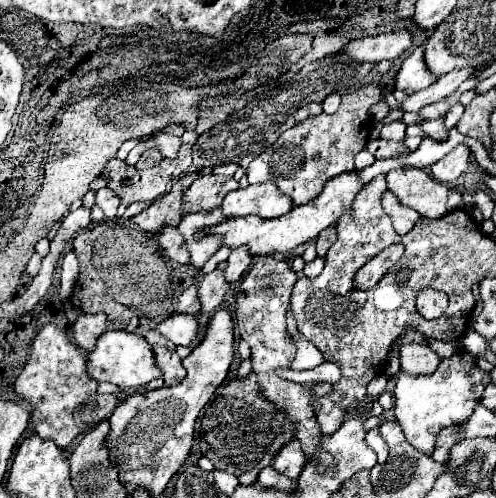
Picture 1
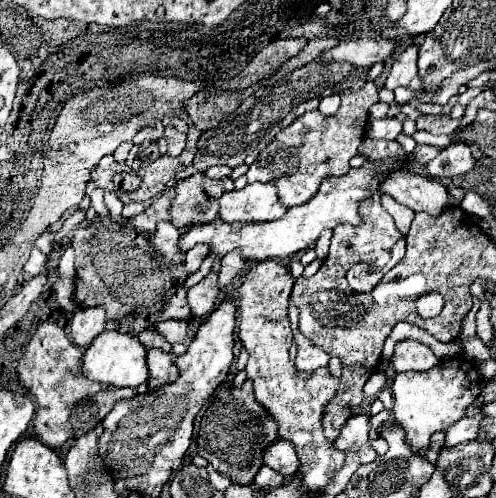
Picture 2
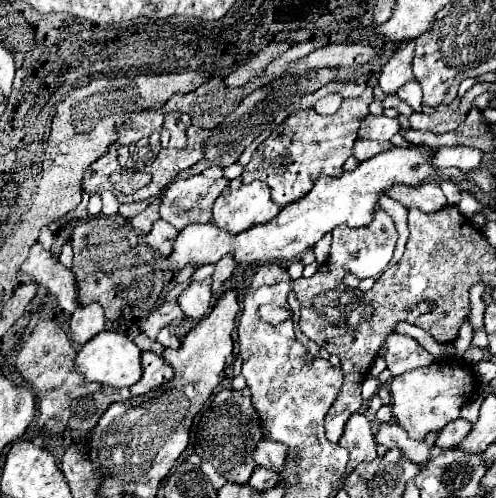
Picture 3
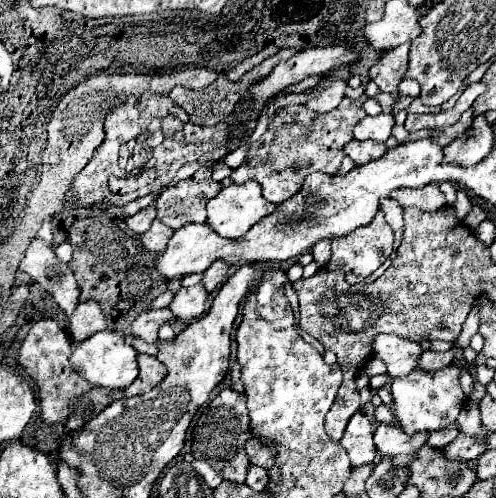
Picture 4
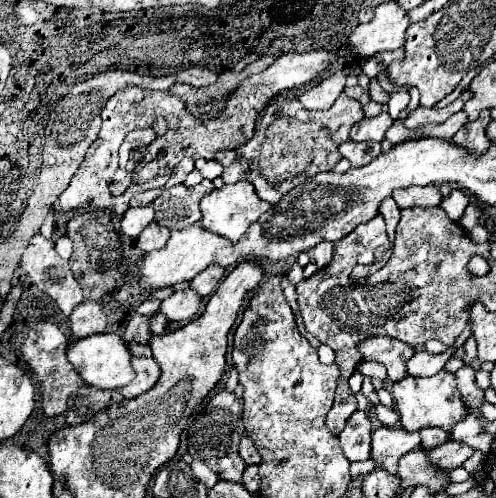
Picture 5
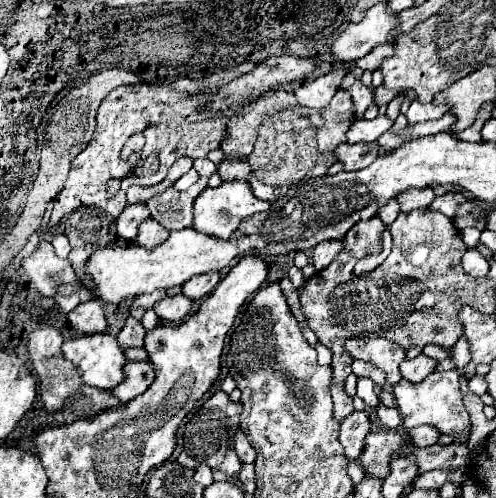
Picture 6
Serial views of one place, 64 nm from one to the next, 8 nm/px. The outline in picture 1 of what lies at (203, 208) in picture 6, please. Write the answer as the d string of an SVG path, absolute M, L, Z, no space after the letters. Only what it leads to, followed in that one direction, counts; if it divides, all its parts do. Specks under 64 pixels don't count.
M264 182L230 192L220 208L226 218L242 218L254 214L272 220L288 214L292 210L292 202L278 190L274 182Z

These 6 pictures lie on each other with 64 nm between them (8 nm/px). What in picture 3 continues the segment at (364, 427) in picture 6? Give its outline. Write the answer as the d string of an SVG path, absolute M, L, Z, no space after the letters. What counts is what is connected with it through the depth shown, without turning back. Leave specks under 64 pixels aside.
M352 414L340 446L344 446L350 452L350 462L348 462L348 472L352 472L360 462L372 462L376 458L376 442L374 442L374 432L372 424L364 414Z

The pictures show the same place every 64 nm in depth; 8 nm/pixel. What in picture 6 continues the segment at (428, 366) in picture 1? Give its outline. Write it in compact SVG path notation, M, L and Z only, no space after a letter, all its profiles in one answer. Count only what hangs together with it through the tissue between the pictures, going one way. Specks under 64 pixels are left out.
M348 338L344 342L344 348L352 358L360 358L360 360L374 364L376 368L382 368L386 372L388 384L396 384L402 378L398 366L406 358L406 350L396 348L396 344L392 344L390 340L384 340L384 338Z

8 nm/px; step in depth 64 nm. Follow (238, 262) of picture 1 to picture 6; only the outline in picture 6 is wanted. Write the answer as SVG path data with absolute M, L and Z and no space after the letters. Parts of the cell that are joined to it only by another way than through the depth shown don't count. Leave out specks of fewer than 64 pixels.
M208 272L204 276L194 276L194 278L190 278L188 282L182 284L182 294L190 300L200 300L214 290L218 280L220 280L218 272Z

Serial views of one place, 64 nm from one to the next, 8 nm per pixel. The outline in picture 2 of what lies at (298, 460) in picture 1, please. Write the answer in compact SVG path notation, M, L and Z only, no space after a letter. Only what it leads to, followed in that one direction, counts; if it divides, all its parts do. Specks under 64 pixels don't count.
M276 440L272 442L266 450L264 450L264 456L262 456L262 462L280 472L282 476L292 476L296 472L296 450L292 448L292 444L288 444L288 440Z

